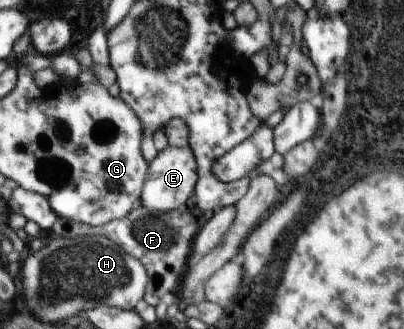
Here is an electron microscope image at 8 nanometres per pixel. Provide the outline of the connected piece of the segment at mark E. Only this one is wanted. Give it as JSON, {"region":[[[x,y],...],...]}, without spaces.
{"region":[[[168,146],[150,162],[150,172],[143,191],[142,205],[152,211],[169,212],[169,210],[178,209],[193,194],[193,190],[196,190],[198,180],[198,161],[192,148]]]}

